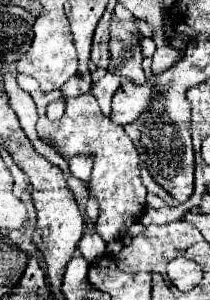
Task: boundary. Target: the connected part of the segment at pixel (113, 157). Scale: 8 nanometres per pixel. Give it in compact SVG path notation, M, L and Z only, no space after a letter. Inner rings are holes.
M18 75L18 85L26 93L30 93L34 103L38 105L40 117L38 117L36 129L38 129L38 137L44 143L50 143L56 149L56 153L60 153L66 159L76 155L92 157L94 167L90 177L90 193L98 201L98 209L100 209L98 221L96 221L96 233L106 243L122 239L124 233L142 217L146 209L146 187L140 181L140 159L132 139L126 135L126 131L120 125L112 123L108 117L100 113L98 101L90 93L78 95L74 99L66 99L60 91L44 93L38 89L40 85L36 83L36 79L24 77L24 75ZM58 99L64 99L66 111L58 121L50 121L46 117L46 107Z

